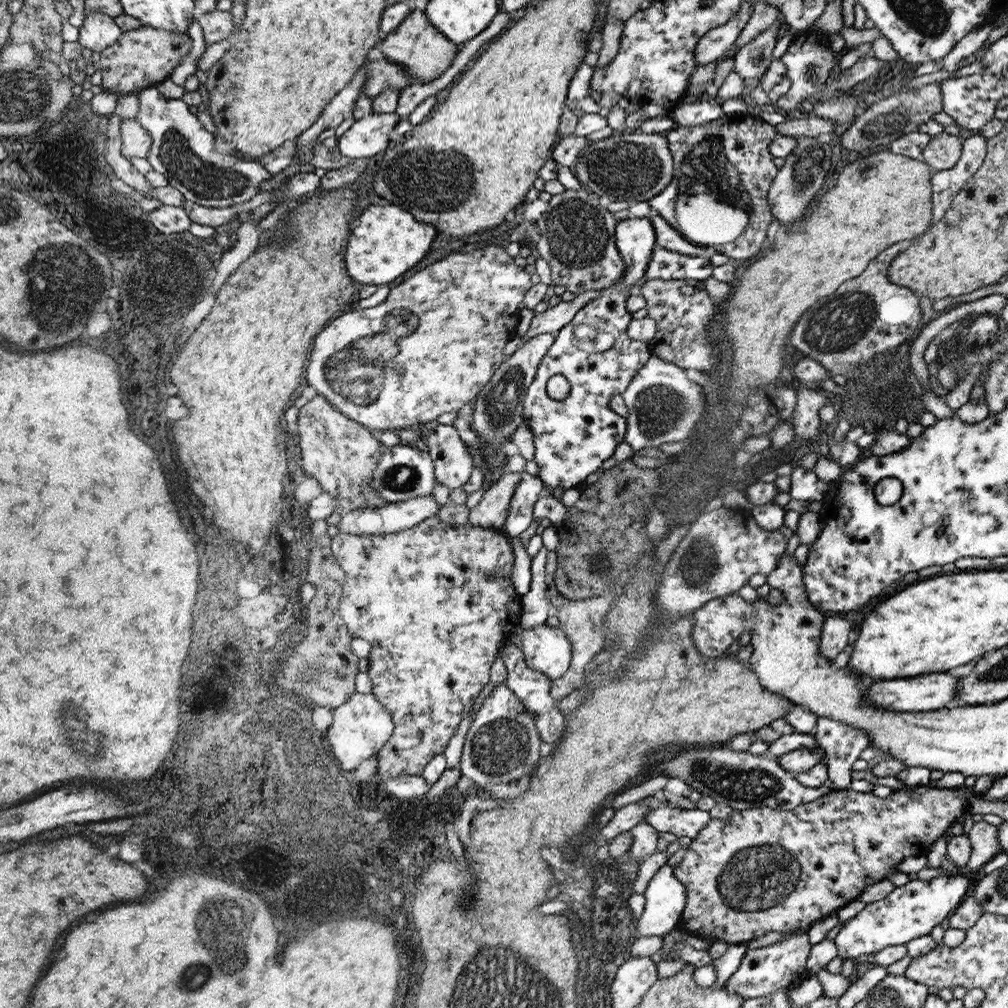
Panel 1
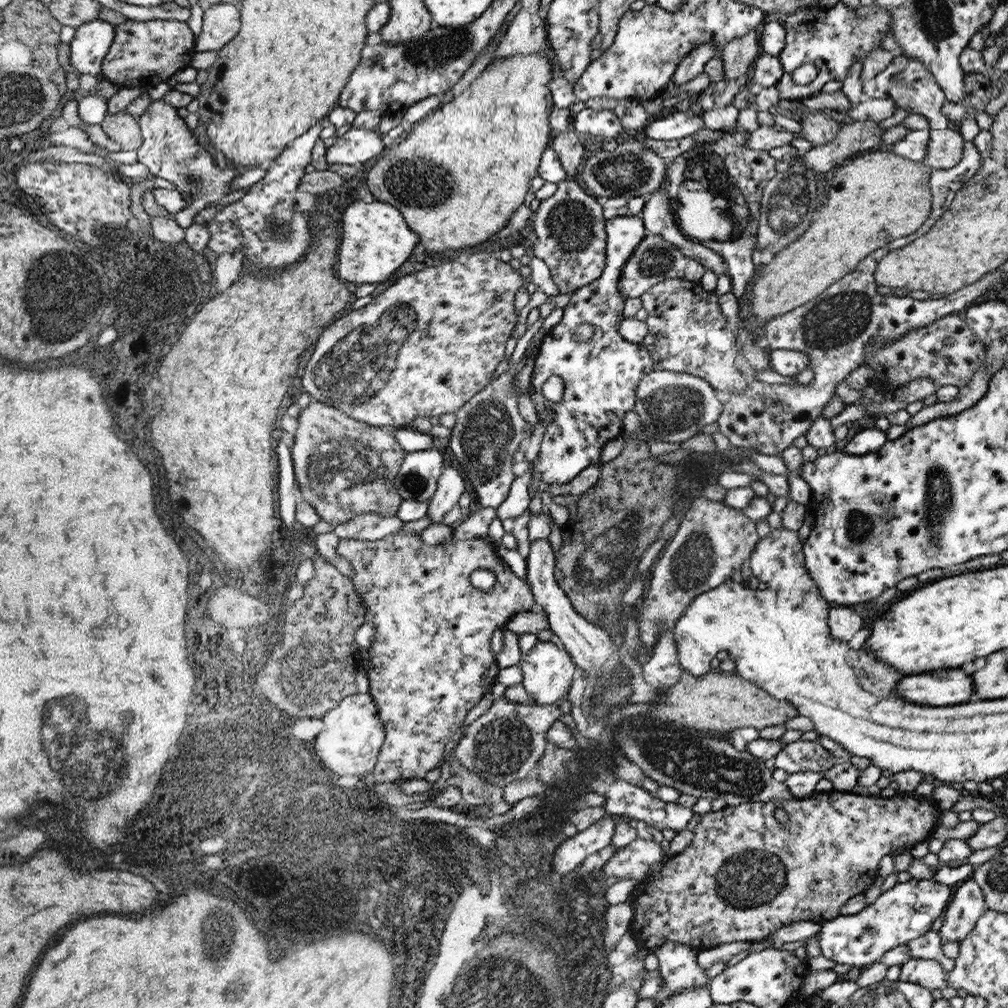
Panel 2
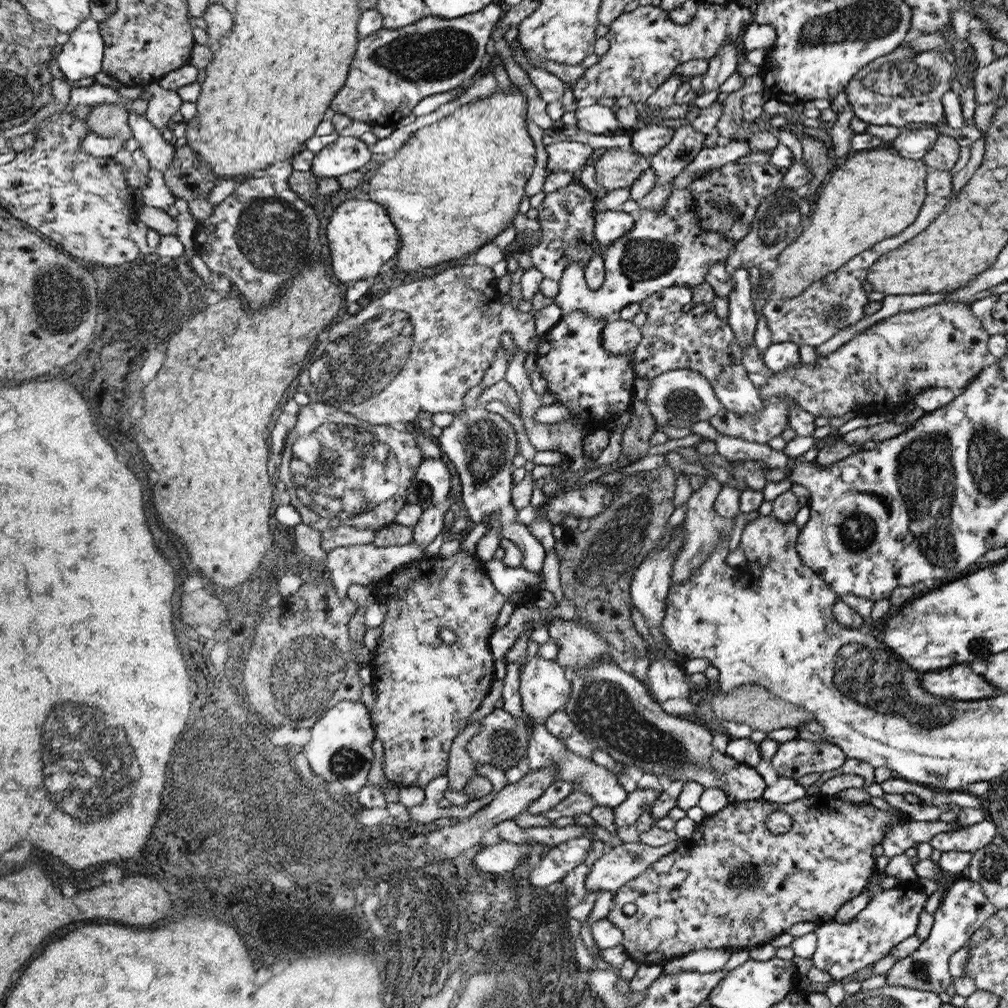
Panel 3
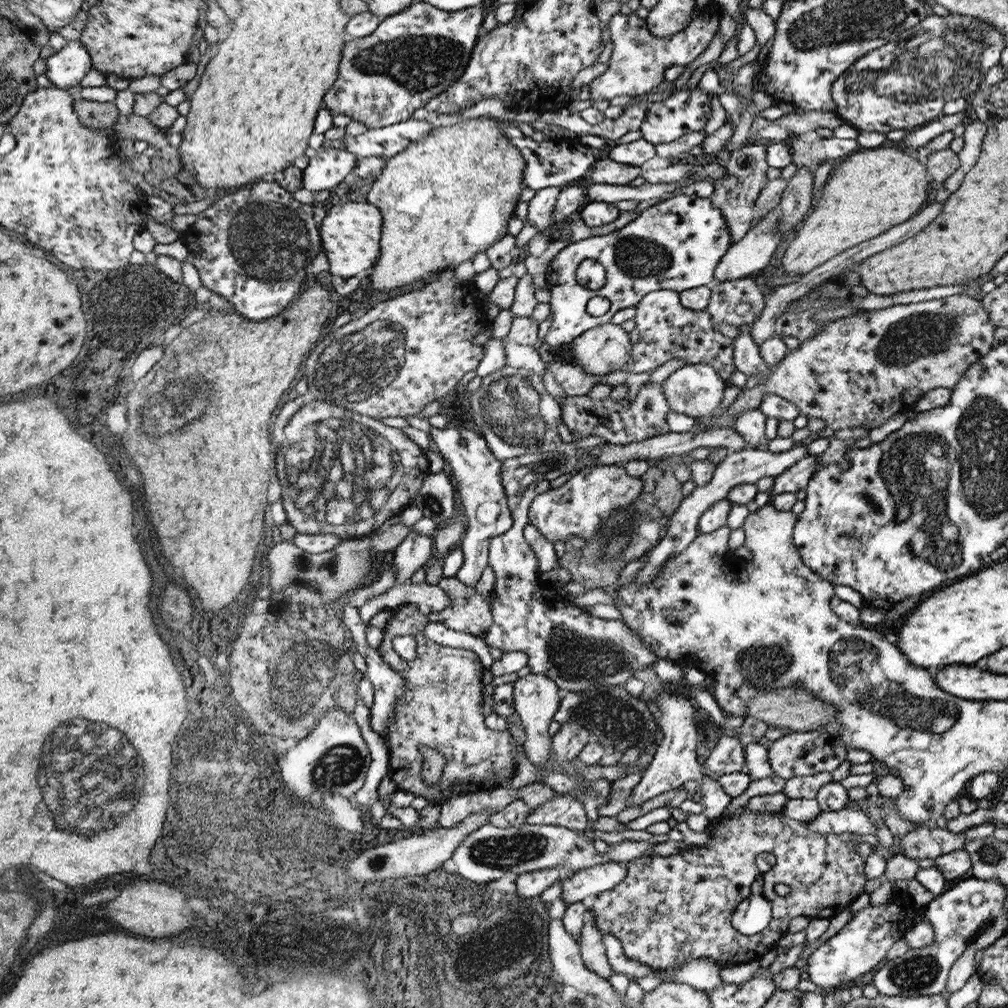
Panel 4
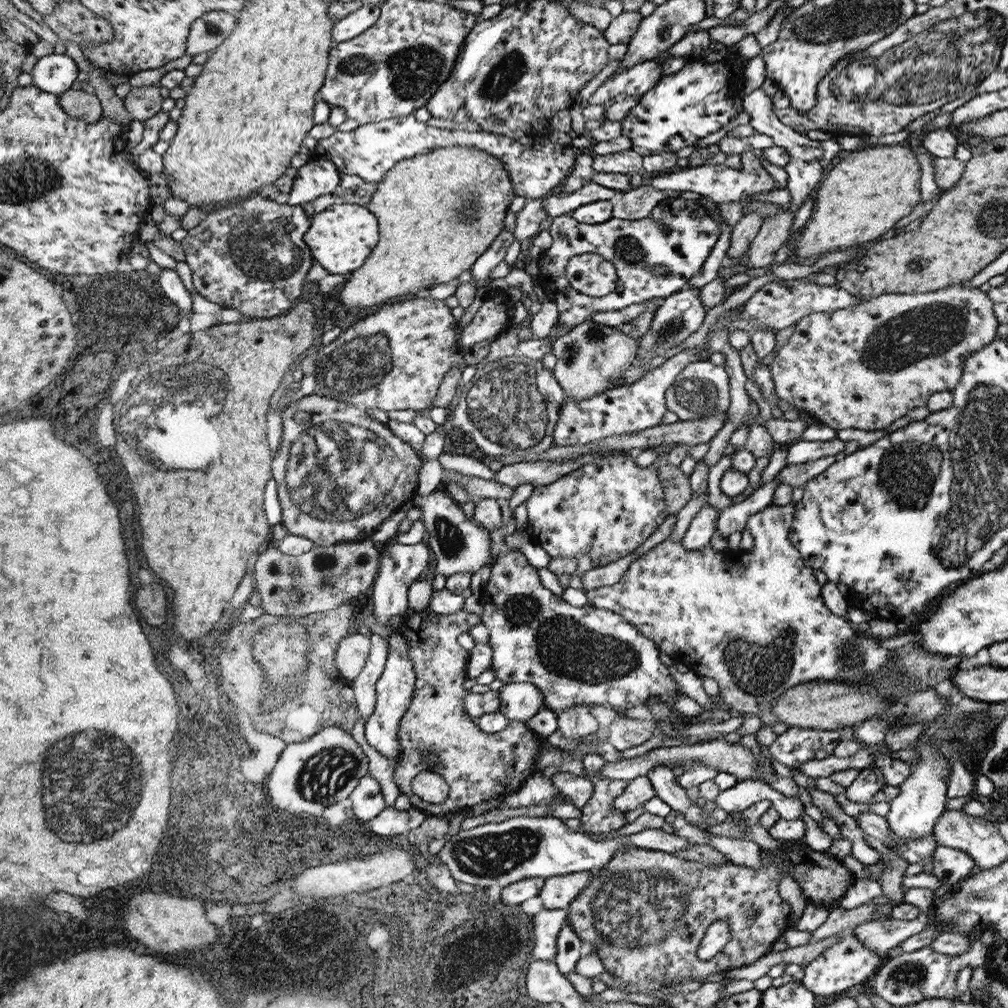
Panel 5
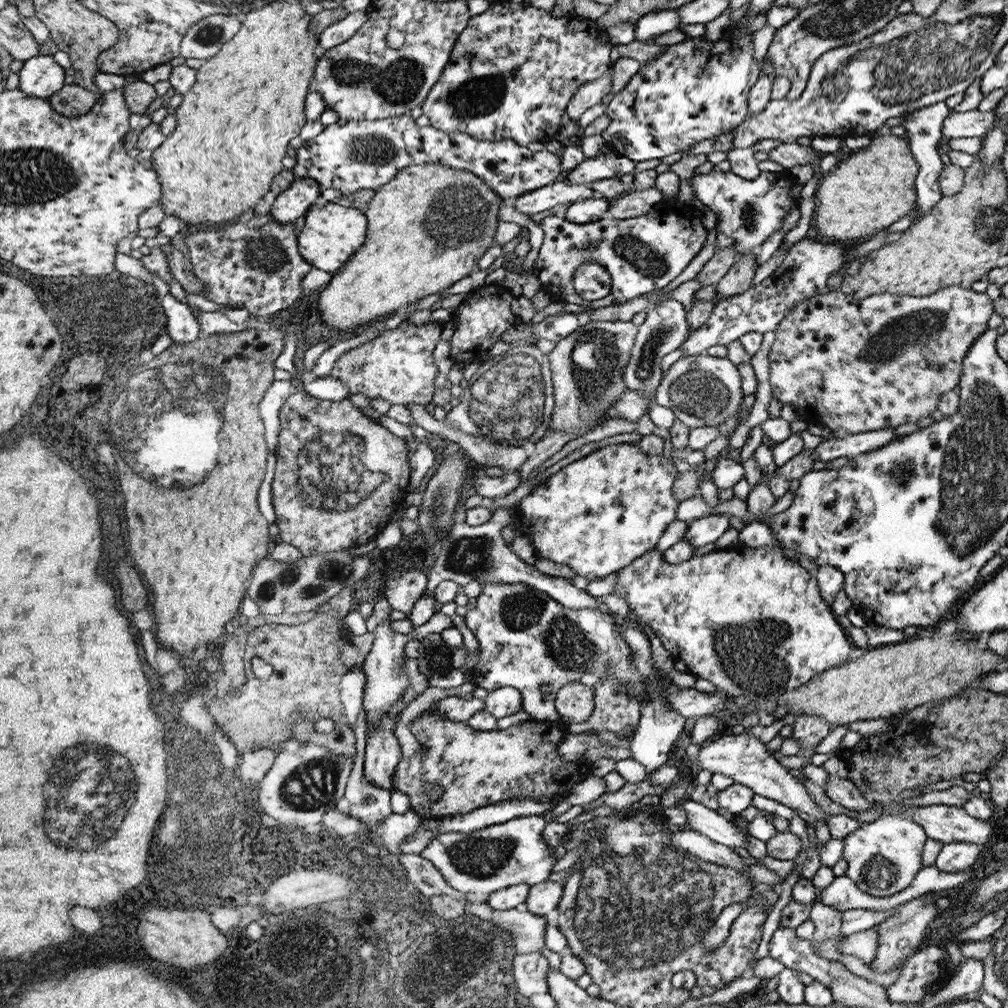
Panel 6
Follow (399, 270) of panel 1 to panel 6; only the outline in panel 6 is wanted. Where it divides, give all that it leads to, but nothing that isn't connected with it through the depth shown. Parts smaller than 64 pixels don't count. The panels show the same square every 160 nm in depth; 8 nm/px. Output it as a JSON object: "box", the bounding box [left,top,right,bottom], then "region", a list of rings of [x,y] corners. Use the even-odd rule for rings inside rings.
{"box":[298,201,367,272],"region":[[[328,201],[324,205],[312,203],[305,212],[304,228],[298,236],[299,253],[312,266],[336,272],[340,266],[345,266],[367,243],[367,215],[353,206],[344,208],[340,201]]]}

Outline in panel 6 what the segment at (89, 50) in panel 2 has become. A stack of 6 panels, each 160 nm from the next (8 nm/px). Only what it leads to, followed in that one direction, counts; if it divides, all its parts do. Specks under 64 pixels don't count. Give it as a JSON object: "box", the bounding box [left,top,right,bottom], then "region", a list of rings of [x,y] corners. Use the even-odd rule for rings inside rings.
{"box":[18,55,67,97],"region":[[[36,55],[23,61],[18,87],[28,96],[51,97],[65,85],[67,77],[64,68],[53,59],[52,55]]]}

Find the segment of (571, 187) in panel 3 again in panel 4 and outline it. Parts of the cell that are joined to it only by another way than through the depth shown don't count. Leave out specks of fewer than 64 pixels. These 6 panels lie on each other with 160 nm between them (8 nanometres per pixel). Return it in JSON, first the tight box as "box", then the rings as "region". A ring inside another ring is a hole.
{"box":[553,178,591,224],"region":[[[587,178],[580,182],[575,182],[561,189],[553,210],[553,224],[564,224],[568,218],[576,212],[582,210],[583,206],[589,201],[586,196],[587,187],[591,184]]]}

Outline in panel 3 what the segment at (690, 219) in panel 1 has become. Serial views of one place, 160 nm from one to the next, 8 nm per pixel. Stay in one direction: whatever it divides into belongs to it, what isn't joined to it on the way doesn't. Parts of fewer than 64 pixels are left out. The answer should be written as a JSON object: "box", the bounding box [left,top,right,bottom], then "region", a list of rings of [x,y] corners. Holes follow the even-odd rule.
{"box":[686,162,784,355],"region":[[[732,162],[715,168],[710,173],[704,173],[700,179],[694,179],[686,190],[690,190],[695,197],[697,210],[702,221],[706,223],[706,228],[720,231],[738,244],[738,241],[748,234],[761,203],[780,188],[782,178],[784,174],[780,173],[780,167],[772,162],[764,164]],[[737,268],[734,272],[730,272],[730,276],[735,282],[735,287],[728,298],[729,317],[727,321],[744,355],[745,348],[754,340],[758,320],[756,308],[752,304],[752,283],[748,270],[745,268]]]}

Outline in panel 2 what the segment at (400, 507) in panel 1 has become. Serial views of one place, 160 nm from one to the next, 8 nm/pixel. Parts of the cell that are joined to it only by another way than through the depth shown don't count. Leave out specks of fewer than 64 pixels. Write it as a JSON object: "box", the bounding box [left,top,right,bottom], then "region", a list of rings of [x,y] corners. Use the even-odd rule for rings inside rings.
{"box":[333,512,406,541],"region":[[[365,512],[360,516],[355,516],[354,519],[337,524],[333,533],[339,539],[374,541],[397,533],[404,523],[406,522],[397,516],[386,517],[377,512]]]}

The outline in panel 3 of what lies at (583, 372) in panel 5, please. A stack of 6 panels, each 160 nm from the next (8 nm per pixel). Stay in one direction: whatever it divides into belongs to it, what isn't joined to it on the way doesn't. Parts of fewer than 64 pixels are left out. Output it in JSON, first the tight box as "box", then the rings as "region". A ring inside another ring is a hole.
{"box":[602,319,643,356],"region":[[[619,319],[606,324],[602,332],[603,348],[613,356],[633,351],[643,339],[642,329],[628,320]]]}

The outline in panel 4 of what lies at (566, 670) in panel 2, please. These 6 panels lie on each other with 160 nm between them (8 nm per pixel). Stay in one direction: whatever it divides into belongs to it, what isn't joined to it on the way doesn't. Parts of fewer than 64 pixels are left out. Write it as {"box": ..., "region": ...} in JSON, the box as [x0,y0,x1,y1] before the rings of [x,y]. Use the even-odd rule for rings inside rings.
{"box":[513,673,560,766],"region":[[[530,673],[522,679],[518,679],[513,685],[513,703],[516,714],[520,717],[525,731],[521,733],[523,749],[534,766],[551,766],[552,737],[548,733],[548,726],[553,720],[554,713],[560,706],[558,699],[557,682],[546,675]]]}

